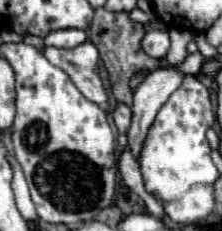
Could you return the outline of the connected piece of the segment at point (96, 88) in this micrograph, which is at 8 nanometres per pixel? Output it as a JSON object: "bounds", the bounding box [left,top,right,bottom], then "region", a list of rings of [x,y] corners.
{"bounds":[43,40,111,112],"region":[[[91,40],[71,50],[59,50],[59,48],[47,46],[43,48],[43,54],[53,66],[65,70],[71,76],[71,80],[77,84],[77,88],[87,100],[97,104],[103,112],[111,110],[103,82],[93,72],[93,68],[99,64],[99,52]]]}

